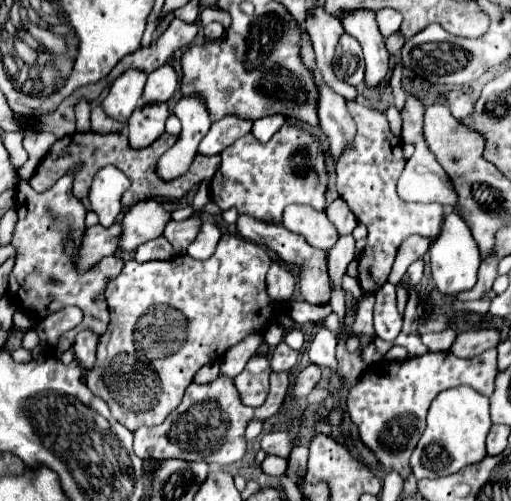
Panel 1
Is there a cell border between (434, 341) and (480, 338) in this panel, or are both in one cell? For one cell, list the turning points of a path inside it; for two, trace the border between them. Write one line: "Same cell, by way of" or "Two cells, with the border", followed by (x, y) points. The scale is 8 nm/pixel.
Two cells, with the border (449, 351), (451, 345), (453, 344), (453, 341), (455, 341), (455, 337), (457, 337), (458, 335)

